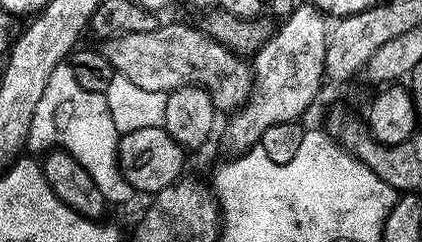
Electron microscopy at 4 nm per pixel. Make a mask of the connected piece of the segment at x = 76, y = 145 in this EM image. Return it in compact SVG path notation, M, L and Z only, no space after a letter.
M70 65L58 66L50 73L45 95L38 102L36 117L30 125L27 146L41 153L55 147L68 151L86 169L86 173L92 175L109 204L124 203L133 198L133 189L120 166L118 132L110 115L107 97L82 86Z

